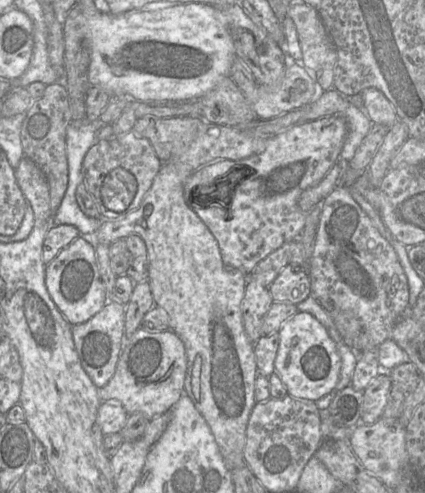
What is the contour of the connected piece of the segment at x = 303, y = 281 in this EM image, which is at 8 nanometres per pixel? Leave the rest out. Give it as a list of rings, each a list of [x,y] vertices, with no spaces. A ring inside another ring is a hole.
[[[286,265],[270,284],[269,292],[276,302],[297,305],[311,294],[307,270],[300,266]]]

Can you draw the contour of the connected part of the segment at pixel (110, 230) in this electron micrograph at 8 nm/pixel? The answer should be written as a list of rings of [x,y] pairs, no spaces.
[[[164,162],[139,207],[120,219],[103,221],[92,236],[95,243],[110,245],[131,234],[139,235],[146,244],[148,282],[154,305],[163,308],[170,319],[170,330],[183,341],[187,354],[184,392],[206,420],[220,453],[231,471],[246,464],[244,448],[250,414],[256,404],[255,381],[258,374],[254,343],[247,336],[241,312],[247,275],[228,270],[222,261],[218,242],[202,220],[187,205],[184,182],[195,170],[179,162]]]

